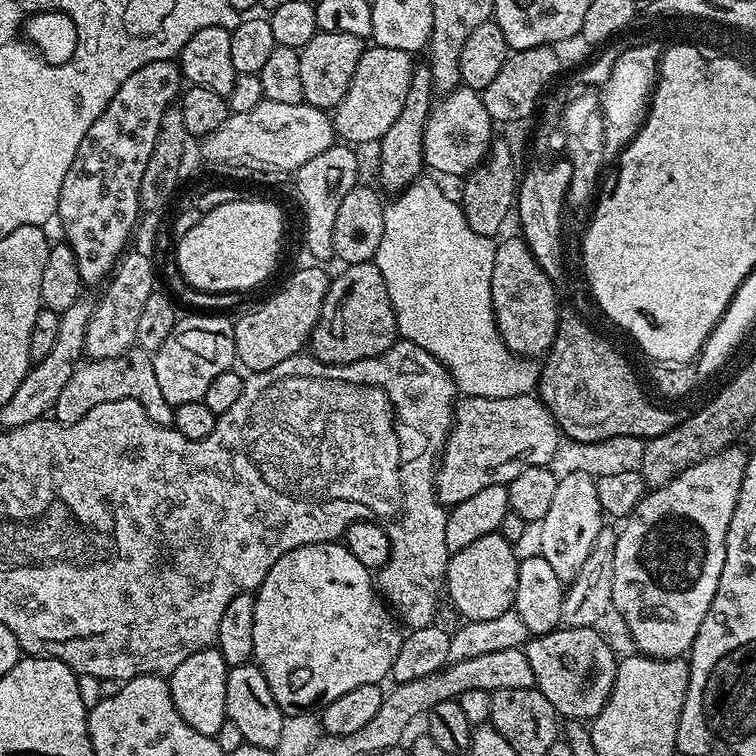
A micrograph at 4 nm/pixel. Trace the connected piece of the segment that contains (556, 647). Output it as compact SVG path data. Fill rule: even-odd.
M561 626L544 636L532 636L523 650L534 669L536 689L546 694L546 702L554 706L557 717L565 721L591 722L604 707L612 693L618 656L596 633L595 627Z

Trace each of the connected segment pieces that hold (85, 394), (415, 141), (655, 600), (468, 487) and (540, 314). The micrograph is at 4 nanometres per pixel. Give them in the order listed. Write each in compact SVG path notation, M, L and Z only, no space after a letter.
M135 346L128 348L121 356L111 356L101 360L89 359L77 367L76 373L66 382L54 409L54 419L59 424L73 424L85 416L94 406L118 398L136 400L146 410L146 414L156 424L171 425L173 405L162 398L158 378L154 374L152 356Z
M420 66L412 73L410 82L410 94L406 98L406 106L402 106L402 114L386 130L386 134L378 142L378 172L380 168L379 187L385 193L399 194L411 184L417 183L421 175L420 168L425 167L424 163L424 123L428 120L428 113L433 107L434 89L432 87L432 75L426 66Z
M729 446L713 456L708 455L669 484L652 488L619 529L614 546L612 608L624 619L643 655L683 657L691 649L698 626L702 626L702 618L710 610L710 602L714 602L714 590L718 590L718 578L722 578L722 566L726 562L726 534L749 458L747 451L736 447Z
M535 395L511 396L510 398L464 396L455 405L452 430L444 442L438 467L434 472L436 499L445 506L451 506L458 502L466 502L466 498L478 494L478 490L486 490L486 486L495 484L507 486L529 465L533 468L551 465L553 463L551 460L555 458L556 451L560 448L560 440L562 441L562 433L556 427L556 420Z
M506 236L497 243L494 274L490 274L492 313L496 316L504 345L510 351L521 358L540 358L551 348L556 337L556 324L560 320L557 285L544 273L542 266L538 266L523 236Z

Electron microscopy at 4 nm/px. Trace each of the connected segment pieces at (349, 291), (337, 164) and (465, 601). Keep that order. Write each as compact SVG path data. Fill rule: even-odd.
M371 260L350 264L331 277L322 314L310 337L310 354L324 364L353 364L380 356L398 339L396 311L390 302L382 270Z
M333 142L318 158L310 158L302 167L296 169L294 173L294 185L296 184L296 196L300 199L300 208L304 211L304 244L308 247L308 252L313 256L313 261L324 262L320 260L333 259L332 251L334 250L334 218L338 214L338 205L350 190L356 187L358 177L361 175L356 157L357 149L343 142Z
M493 534L470 542L462 550L451 553L446 573L446 588L452 604L464 615L465 621L498 618L498 614L513 611L518 590L517 549L509 544L506 537Z

